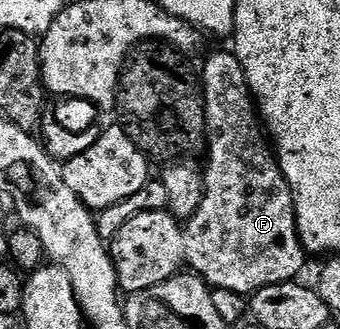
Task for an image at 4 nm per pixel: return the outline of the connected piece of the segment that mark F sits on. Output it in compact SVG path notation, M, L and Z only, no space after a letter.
M230 50L213 52L203 71L201 67L201 82L207 122L205 155L210 158L203 176L202 208L184 223L166 209L137 213L137 217L129 220L115 234L110 240L109 250L115 262L120 292L134 293L161 285L161 281L172 279L184 269L201 273L212 289L233 289L233 293L248 297L265 289L265 285L289 283L302 276L299 274L303 271L305 252L295 224L295 198L265 134L241 61Z

